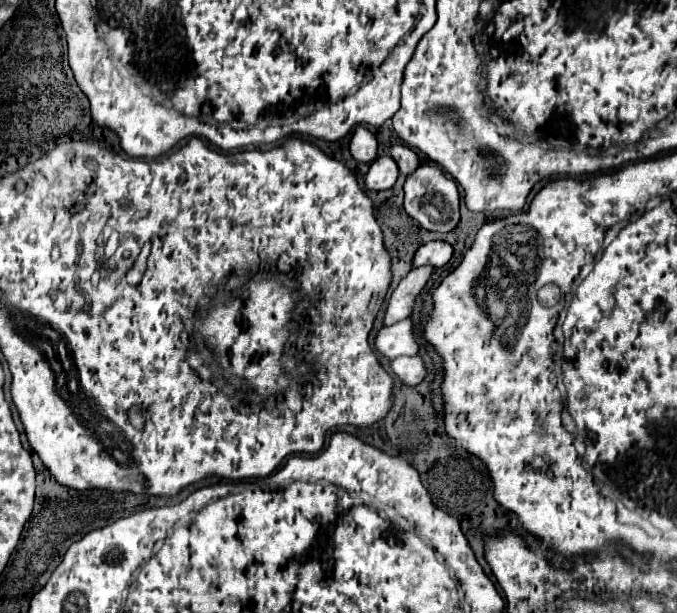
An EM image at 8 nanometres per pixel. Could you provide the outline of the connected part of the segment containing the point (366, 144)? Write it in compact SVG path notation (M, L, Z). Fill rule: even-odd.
M356 127L350 139L350 153L356 161L372 163L378 157L378 141L366 127Z

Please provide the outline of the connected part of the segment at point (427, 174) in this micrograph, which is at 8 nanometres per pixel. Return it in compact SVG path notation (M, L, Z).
M420 165L404 183L404 211L420 223L420 227L438 233L450 233L460 221L460 195L452 179L436 165Z

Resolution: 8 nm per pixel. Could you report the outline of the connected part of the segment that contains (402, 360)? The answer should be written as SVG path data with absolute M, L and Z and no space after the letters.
M398 357L392 361L392 371L400 377L406 385L418 385L426 377L426 367L422 357Z

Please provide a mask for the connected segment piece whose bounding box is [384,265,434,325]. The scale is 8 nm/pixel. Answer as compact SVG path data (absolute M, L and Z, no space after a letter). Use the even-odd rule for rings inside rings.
M424 265L424 267L412 269L400 281L400 285L394 289L392 297L386 301L384 325L394 325L394 323L406 319L412 313L416 297L422 293L422 289L426 287L426 283L432 277L432 273L434 273L434 267L432 265Z

